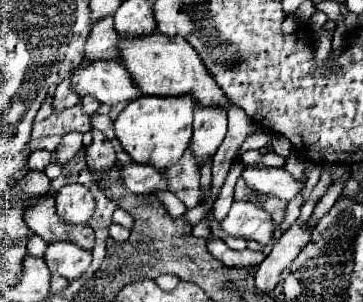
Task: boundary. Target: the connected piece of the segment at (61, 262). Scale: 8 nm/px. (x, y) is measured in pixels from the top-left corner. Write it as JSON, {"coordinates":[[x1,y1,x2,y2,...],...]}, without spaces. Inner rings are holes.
{"coordinates":[[57,241,57,243,47,245,45,263,51,273,57,273,57,275,65,277,67,281,75,281,89,267,91,255,89,255,89,251,85,251,73,243]]}

